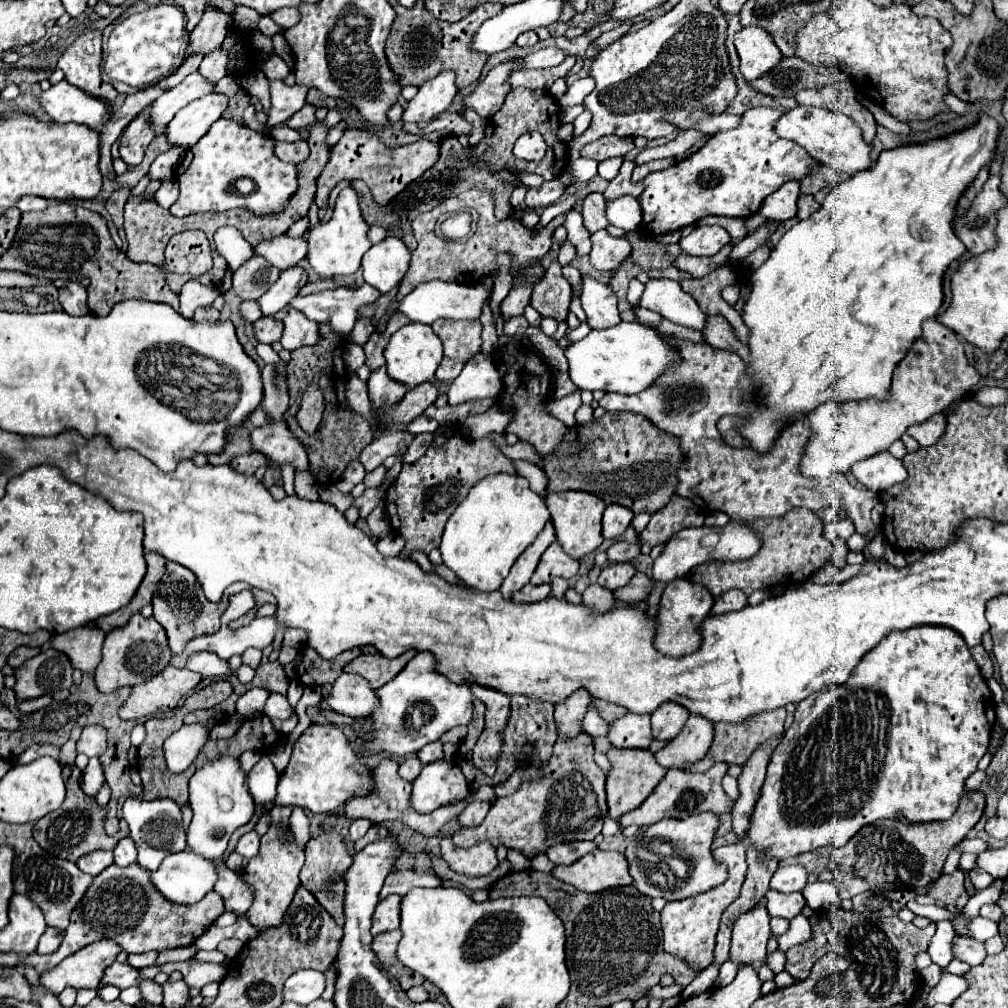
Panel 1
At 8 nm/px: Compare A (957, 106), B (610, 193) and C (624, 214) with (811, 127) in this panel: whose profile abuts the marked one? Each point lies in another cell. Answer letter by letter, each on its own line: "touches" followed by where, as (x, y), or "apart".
A: apart
B: apart
C: apart

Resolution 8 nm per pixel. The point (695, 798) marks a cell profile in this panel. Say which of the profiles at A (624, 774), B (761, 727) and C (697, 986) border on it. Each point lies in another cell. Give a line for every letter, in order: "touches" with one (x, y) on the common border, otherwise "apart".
A: touches (645, 798)
B: touches (709, 768)
C: apart

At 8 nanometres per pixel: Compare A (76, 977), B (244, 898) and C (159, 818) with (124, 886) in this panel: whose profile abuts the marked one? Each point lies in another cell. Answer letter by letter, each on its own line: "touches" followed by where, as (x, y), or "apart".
A: touches (84, 947)
B: touches (221, 897)
C: touches (142, 867)

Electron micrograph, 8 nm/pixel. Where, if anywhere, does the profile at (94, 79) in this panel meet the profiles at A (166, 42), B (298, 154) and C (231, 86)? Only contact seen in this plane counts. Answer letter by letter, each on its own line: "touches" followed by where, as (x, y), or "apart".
A: touches (112, 84)
B: apart
C: apart

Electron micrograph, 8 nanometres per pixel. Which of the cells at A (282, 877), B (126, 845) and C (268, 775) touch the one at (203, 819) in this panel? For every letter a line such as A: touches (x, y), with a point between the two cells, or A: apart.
A: apart
B: apart
C: touches (249, 790)

